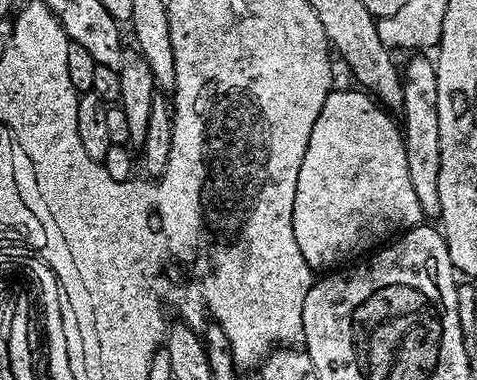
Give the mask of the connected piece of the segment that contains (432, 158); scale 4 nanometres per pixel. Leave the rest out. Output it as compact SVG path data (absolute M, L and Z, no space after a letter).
M414 57L404 65L402 86L404 103L400 110L400 128L402 142L408 155L408 175L412 179L412 188L425 216L437 218L441 214L440 191L440 119L438 118L438 92L436 79L438 71L433 60L426 57Z

